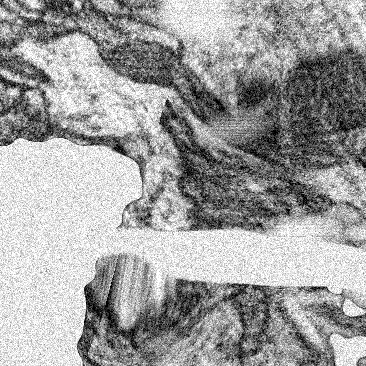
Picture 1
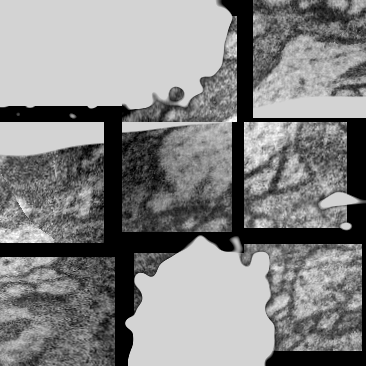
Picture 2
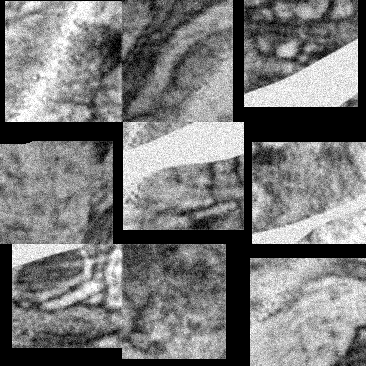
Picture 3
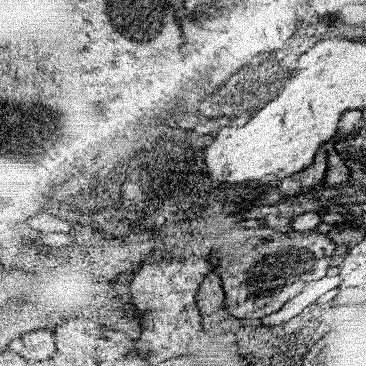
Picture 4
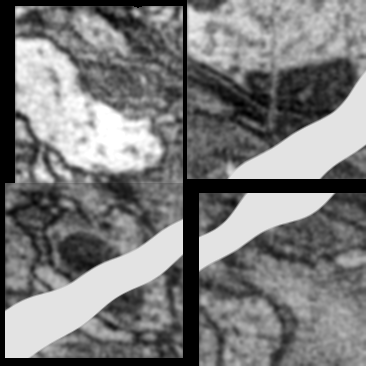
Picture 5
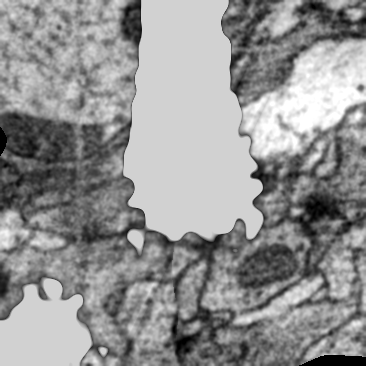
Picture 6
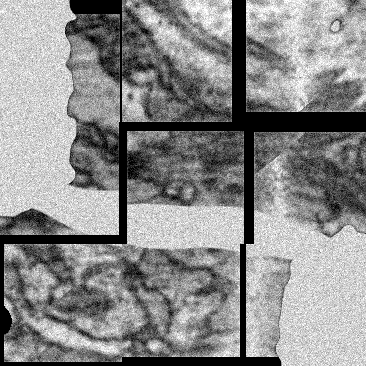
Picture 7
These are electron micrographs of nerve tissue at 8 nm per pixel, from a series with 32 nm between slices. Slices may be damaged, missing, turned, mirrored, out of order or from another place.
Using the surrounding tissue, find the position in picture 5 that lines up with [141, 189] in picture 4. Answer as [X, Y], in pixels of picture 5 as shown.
[224, 171]

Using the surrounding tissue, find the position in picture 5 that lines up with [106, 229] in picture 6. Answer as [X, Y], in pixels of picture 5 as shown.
[287, 240]

